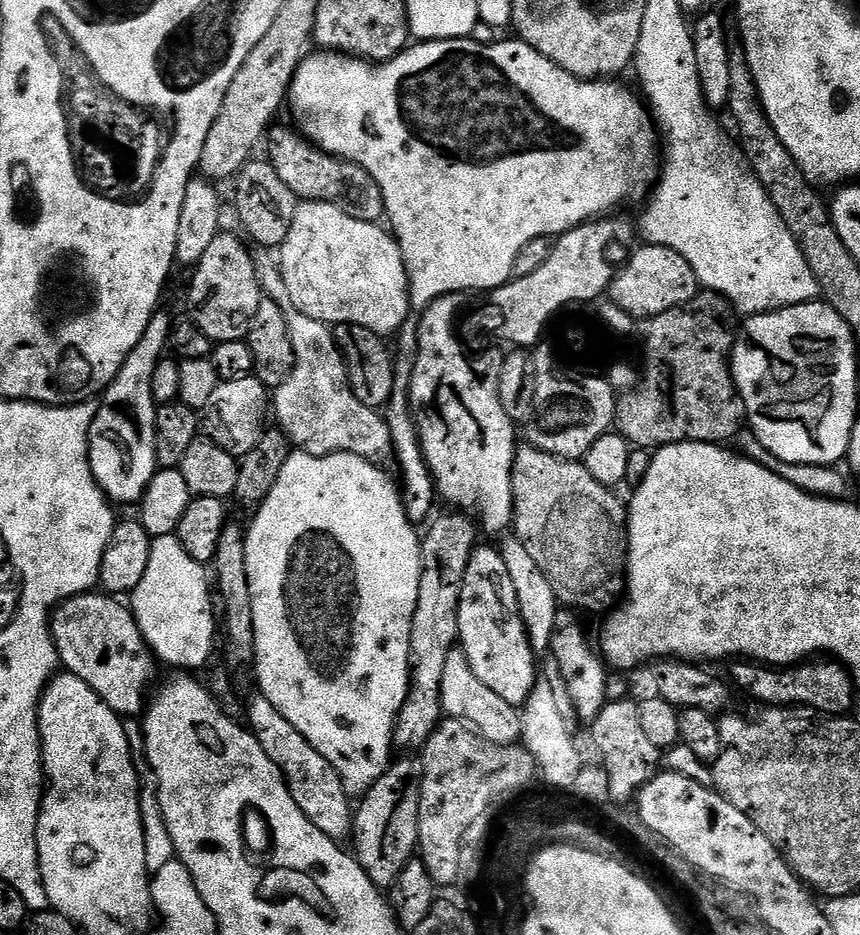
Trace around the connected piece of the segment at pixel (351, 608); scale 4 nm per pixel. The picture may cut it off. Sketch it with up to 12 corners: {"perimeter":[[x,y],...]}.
{"perimeter":[[293,451],[246,532],[259,691],[356,798],[410,683],[421,533]]}

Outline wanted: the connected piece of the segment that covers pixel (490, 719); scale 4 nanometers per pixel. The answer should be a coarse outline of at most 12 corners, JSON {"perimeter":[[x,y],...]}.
{"perimeter":[[462,650],[442,670],[440,706],[490,742],[521,739],[521,713],[478,682]]}

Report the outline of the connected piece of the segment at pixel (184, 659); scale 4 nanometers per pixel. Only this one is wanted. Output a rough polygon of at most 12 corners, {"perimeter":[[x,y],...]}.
{"perimeter":[[157,536],[130,607],[157,661],[207,665],[205,569]]}

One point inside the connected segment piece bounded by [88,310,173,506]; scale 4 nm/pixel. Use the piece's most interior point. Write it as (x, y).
(121, 452)

